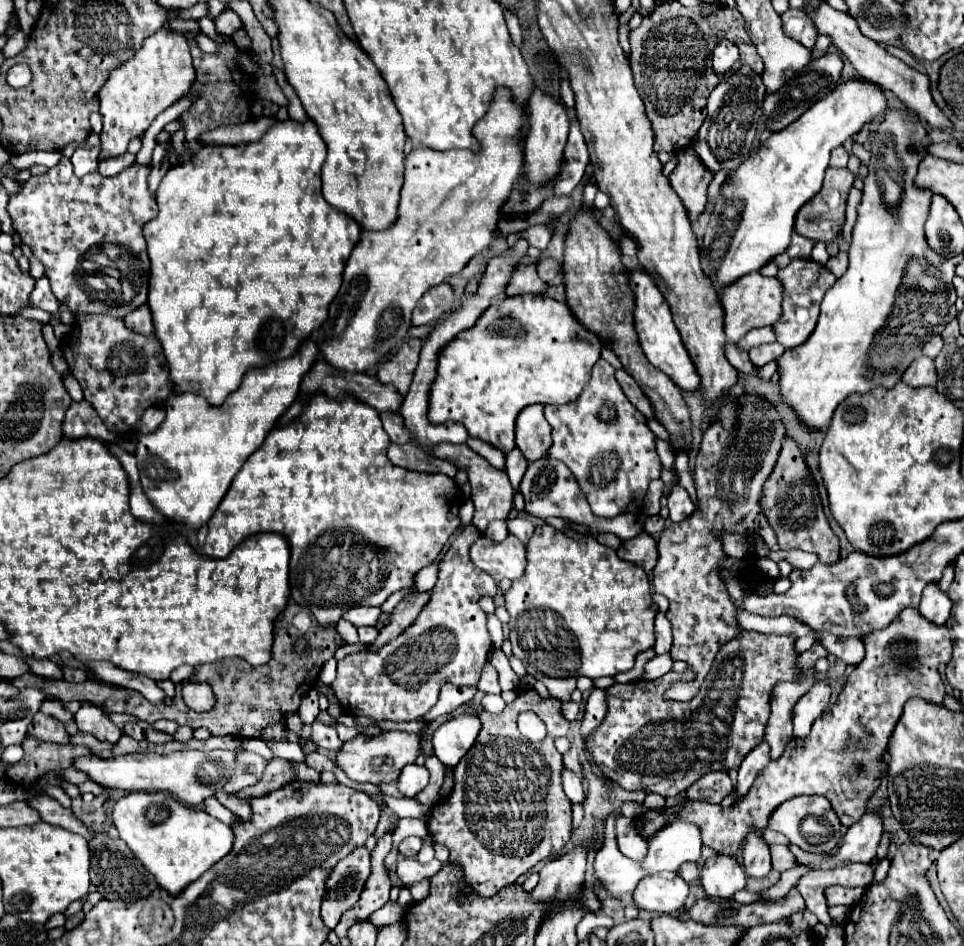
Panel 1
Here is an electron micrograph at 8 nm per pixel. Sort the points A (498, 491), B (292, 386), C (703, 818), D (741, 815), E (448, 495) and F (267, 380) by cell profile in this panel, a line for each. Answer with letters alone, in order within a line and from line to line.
A
B F
C D
E

